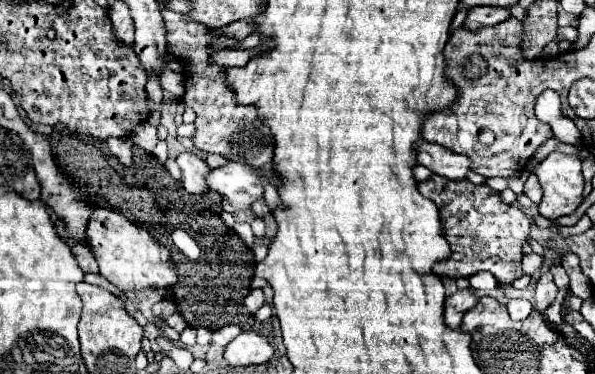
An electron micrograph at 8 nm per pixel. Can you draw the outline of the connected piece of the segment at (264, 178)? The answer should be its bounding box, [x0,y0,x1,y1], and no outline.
[208,162,280,210]

